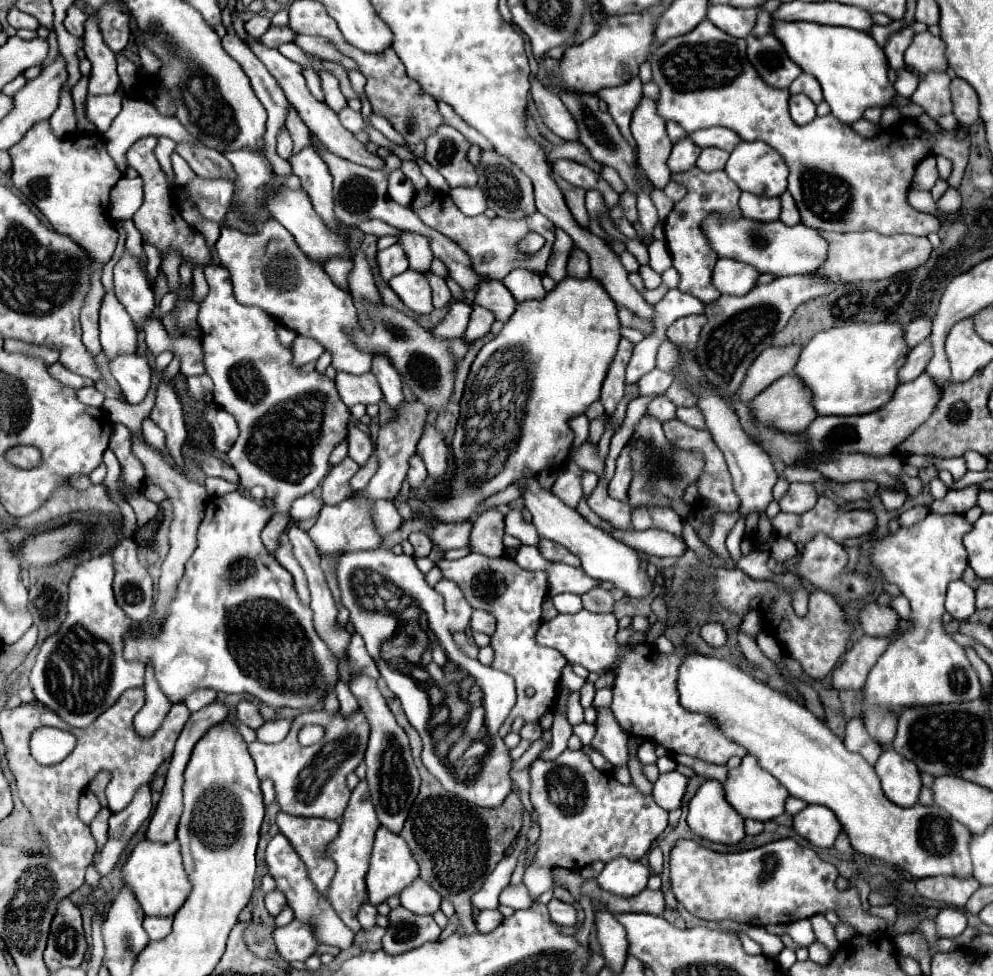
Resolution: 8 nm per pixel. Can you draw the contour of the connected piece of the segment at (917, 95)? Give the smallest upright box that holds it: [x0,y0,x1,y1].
[911,72,951,120]

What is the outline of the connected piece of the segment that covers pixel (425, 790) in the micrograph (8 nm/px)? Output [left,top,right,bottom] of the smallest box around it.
[379,678,523,934]

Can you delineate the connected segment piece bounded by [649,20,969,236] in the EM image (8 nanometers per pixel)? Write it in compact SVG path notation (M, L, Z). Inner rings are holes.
M703 20L695 30L683 34L679 38L667 40L651 54L653 82L659 84L661 96L657 102L657 110L665 120L675 120L687 134L711 128L725 126L735 130L743 140L753 142L761 140L775 148L789 166L789 192L797 204L801 214L801 222L809 228L823 232L865 232L875 230L879 234L913 234L927 236L931 232L941 230L941 222L931 216L917 212L907 204L907 188L911 184L911 176L915 172L915 164L923 160L927 154L943 154L953 162L953 182L961 182L963 170L969 158L969 140L955 140L953 132L927 134L915 122L897 124L891 130L881 130L877 138L861 138L851 126L835 120L833 114L823 118L815 118L811 124L797 126L789 116L789 90L771 88L763 82L763 78L755 72L755 68L747 60L747 42L743 38L733 38L723 30L715 28L709 20Z

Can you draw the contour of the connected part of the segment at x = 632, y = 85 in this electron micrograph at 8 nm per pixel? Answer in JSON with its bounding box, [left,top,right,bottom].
[599,76,643,144]

